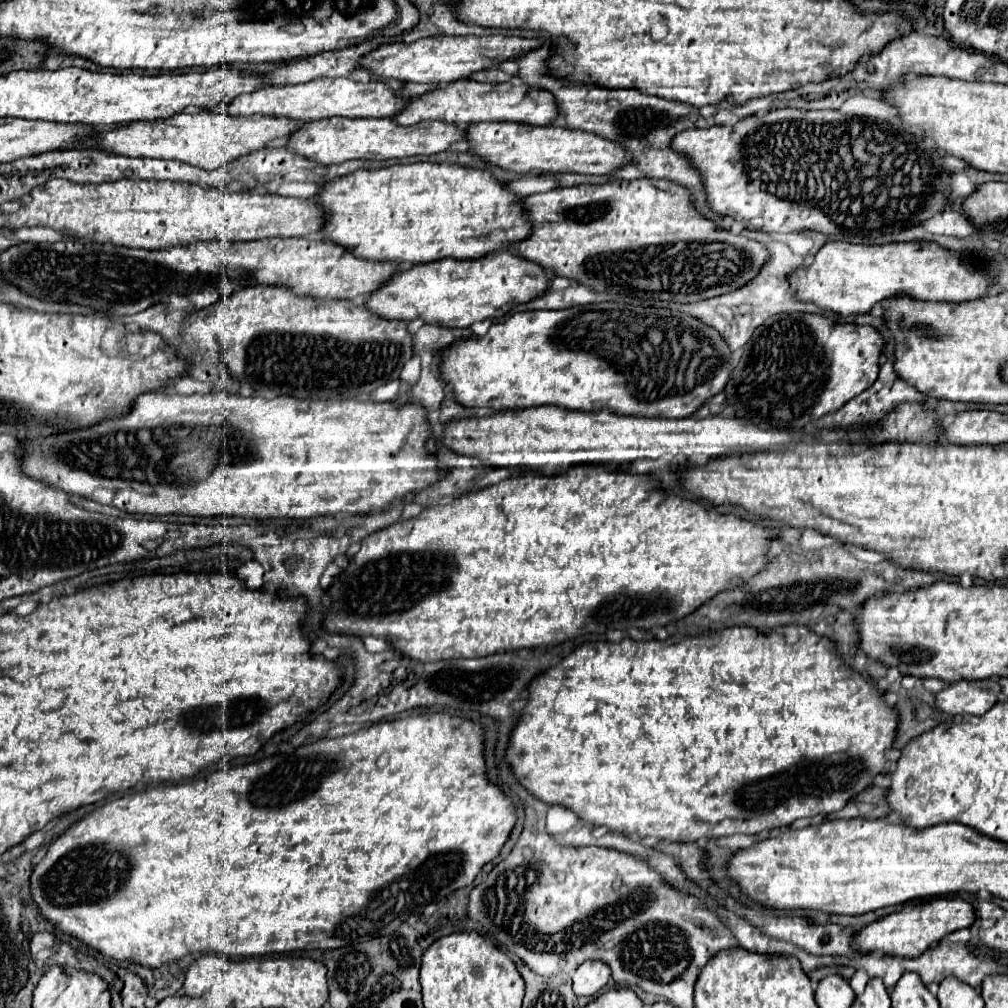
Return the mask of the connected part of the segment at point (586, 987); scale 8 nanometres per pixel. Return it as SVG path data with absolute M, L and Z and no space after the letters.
M584 961L574 971L572 981L576 995L596 995L610 981L610 967L602 961Z

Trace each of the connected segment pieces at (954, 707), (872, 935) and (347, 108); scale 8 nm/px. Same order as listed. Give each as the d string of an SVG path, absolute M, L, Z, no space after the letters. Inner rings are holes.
M998 677L980 681L956 681L936 693L936 707L948 715L982 715L998 701L998 695Z
M937 898L928 903L904 907L892 915L886 915L852 937L852 947L862 953L880 951L884 955L898 955L898 957L918 957L922 951L938 943L944 935L970 927L974 923L974 909L970 903L960 898Z
M348 77L338 79L312 79L310 83L296 85L274 85L254 91L254 95L240 95L230 105L218 105L208 111L230 113L230 115L270 115L270 117L288 117L298 121L317 121L328 117L392 117L404 109L404 101L392 93L392 89L382 81L352 81Z

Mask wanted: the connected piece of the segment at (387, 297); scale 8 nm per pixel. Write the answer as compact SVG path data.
M508 249L478 259L444 257L432 263L414 265L412 269L398 269L386 283L368 295L364 307L390 321L412 321L418 317L424 323L462 329L474 321L502 317L514 305L542 295L548 287L548 279L550 275L538 263L526 261Z

